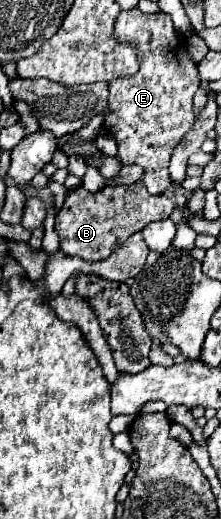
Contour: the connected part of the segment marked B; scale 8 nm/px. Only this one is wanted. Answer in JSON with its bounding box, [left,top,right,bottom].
[57,183,175,261]

